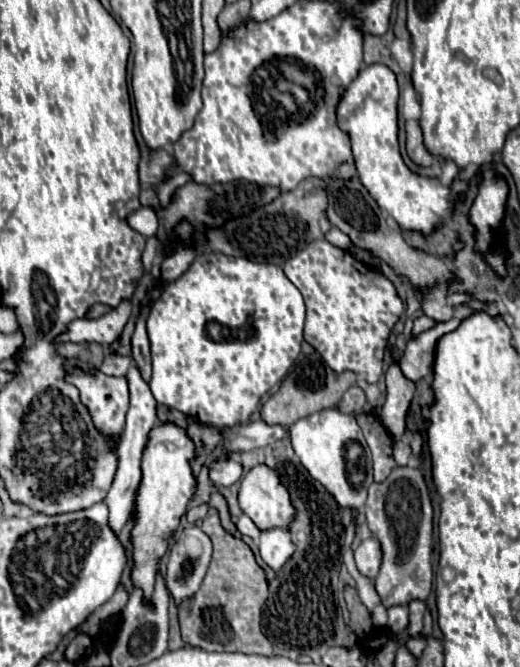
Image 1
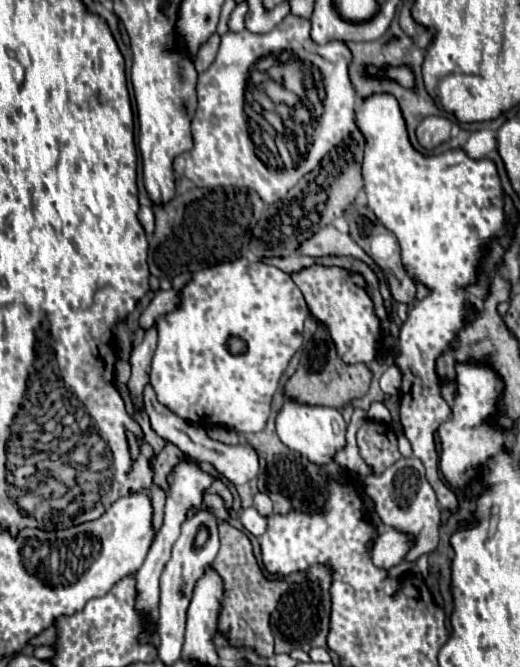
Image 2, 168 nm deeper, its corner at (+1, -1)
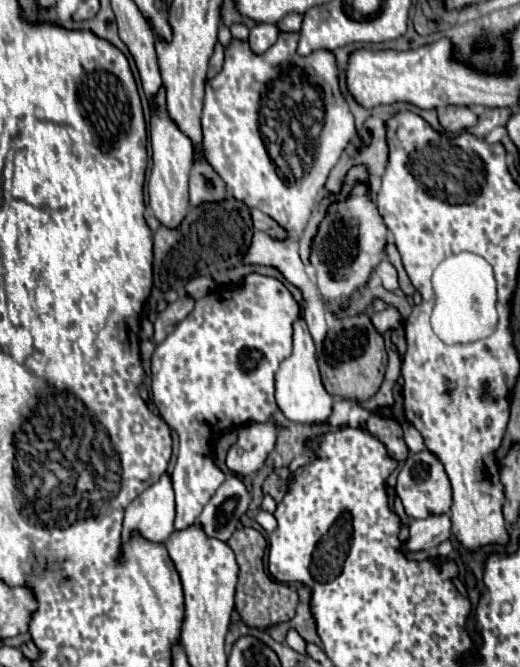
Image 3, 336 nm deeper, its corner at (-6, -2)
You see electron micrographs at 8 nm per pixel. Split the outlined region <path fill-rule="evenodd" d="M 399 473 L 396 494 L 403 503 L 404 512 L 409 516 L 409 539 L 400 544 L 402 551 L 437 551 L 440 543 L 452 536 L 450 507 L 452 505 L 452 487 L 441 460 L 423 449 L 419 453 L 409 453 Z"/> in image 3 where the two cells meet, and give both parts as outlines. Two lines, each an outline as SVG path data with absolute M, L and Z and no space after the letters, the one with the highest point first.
M423 449L419 453L409 453L404 465L394 489L409 518L428 518L429 515L450 513L452 487L441 460L429 449Z
M451 514L429 515L428 518L412 518L409 539L400 544L402 551L437 551L440 543L453 538Z

